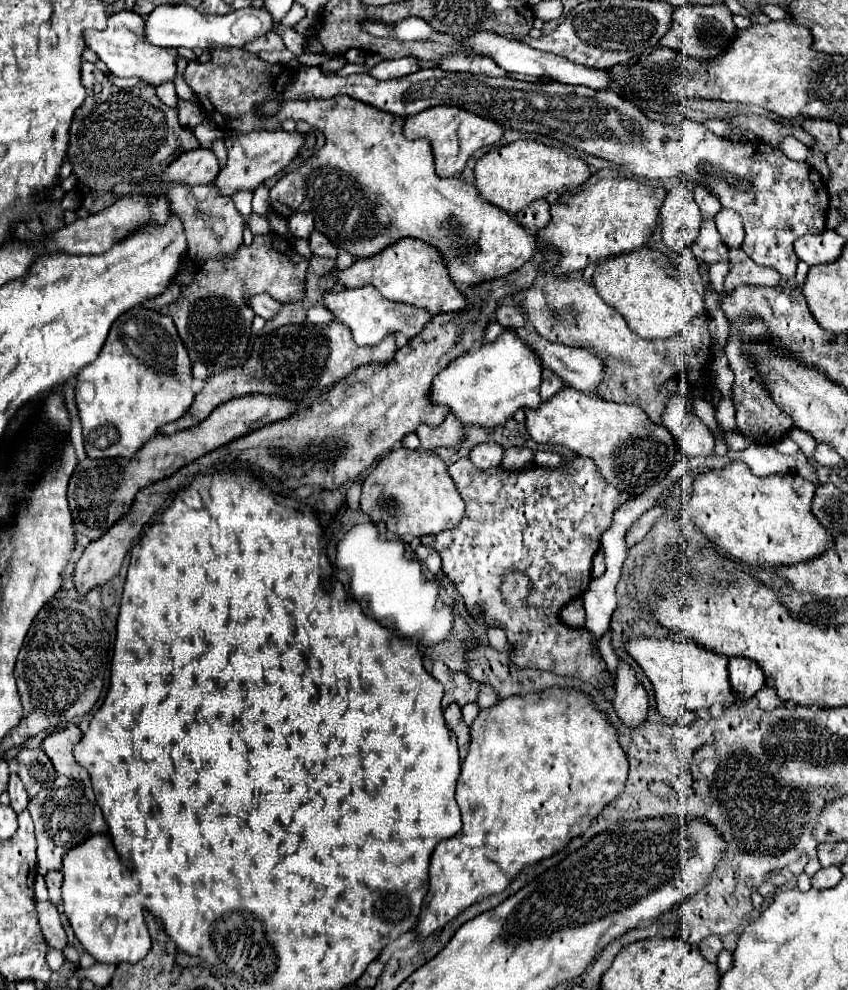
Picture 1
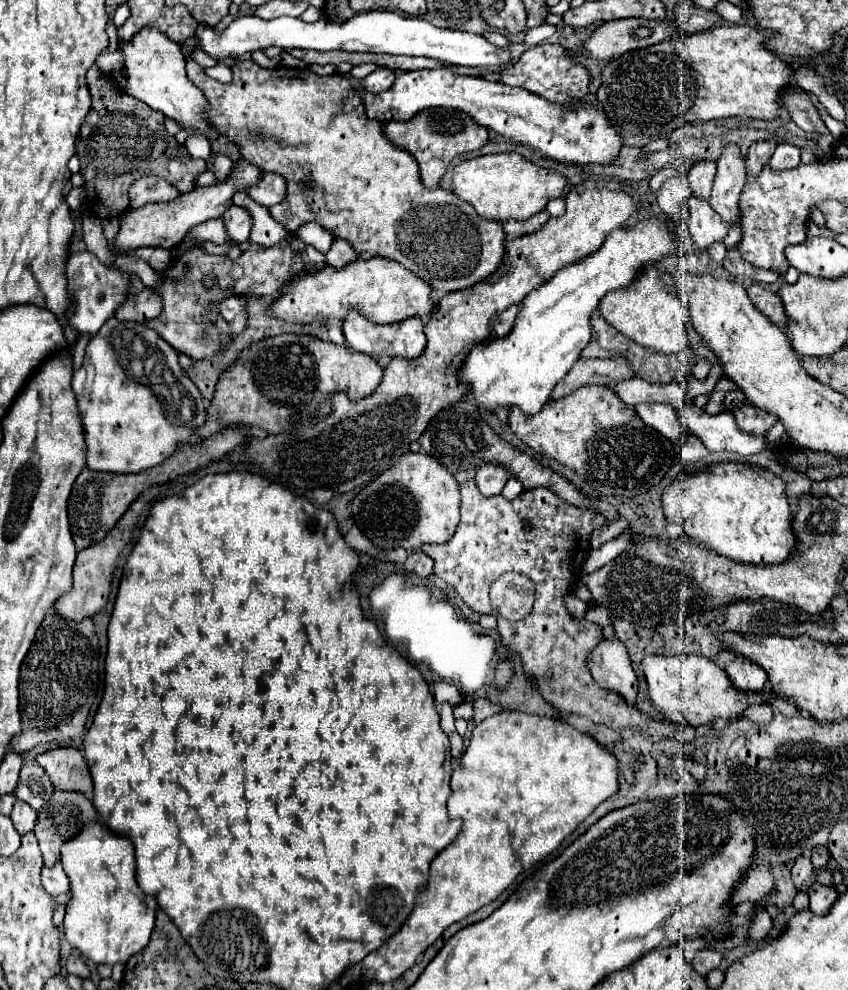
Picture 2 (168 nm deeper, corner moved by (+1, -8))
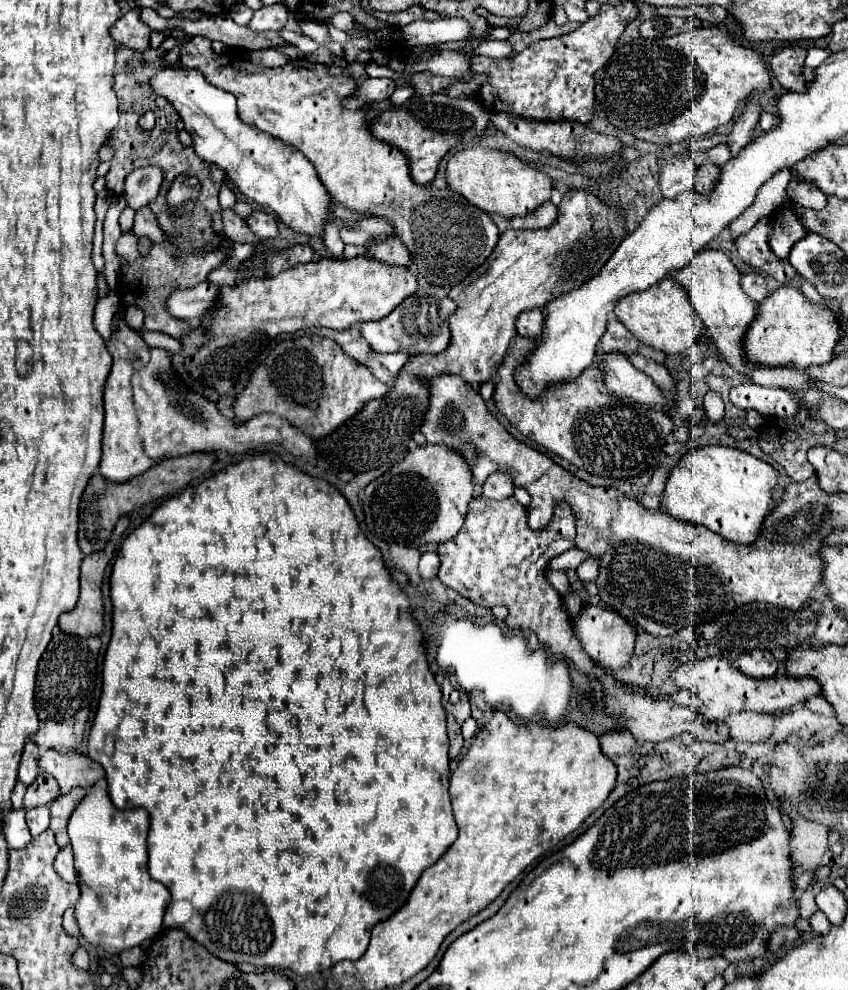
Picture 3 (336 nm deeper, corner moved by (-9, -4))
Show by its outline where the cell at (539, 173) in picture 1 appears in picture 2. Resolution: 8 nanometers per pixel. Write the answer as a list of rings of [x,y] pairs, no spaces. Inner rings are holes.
[[[499,153],[463,161],[453,171],[453,191],[459,199],[471,203],[485,219],[527,219],[545,209],[551,199],[563,197],[567,177],[555,169],[545,169],[519,153]]]

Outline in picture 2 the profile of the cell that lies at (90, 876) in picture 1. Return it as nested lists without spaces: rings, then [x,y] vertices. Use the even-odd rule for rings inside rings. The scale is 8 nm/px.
[[[89,823],[81,831],[81,835],[77,835],[61,847],[61,865],[71,881],[71,899],[67,903],[65,913],[65,939],[93,963],[125,963],[131,955],[139,953],[149,943],[157,903],[147,903],[143,895],[135,893],[135,889],[139,887],[135,883],[135,851],[131,841],[111,833],[101,823]]]

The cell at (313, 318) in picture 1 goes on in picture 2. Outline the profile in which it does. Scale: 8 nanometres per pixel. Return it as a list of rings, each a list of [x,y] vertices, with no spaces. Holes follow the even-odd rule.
[[[333,316],[329,317],[325,323],[325,333],[327,333],[327,337],[331,339],[331,341],[335,341],[335,343],[345,343],[345,337],[343,337],[342,331],[342,322]]]

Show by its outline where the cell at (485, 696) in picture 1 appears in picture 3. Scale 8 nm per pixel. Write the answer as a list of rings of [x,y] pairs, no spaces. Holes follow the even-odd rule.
[[[461,691],[461,697],[459,697],[457,703],[447,703],[447,701],[443,701],[443,707],[445,707],[447,713],[451,713],[451,715],[455,717],[455,721],[457,721],[459,725],[471,715],[469,697],[467,697],[467,693],[463,693],[463,691]]]

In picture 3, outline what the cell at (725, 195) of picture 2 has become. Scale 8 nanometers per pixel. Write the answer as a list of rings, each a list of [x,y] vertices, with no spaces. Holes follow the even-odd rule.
[[[749,101],[747,107],[743,109],[743,113],[739,115],[737,123],[733,125],[733,131],[727,135],[727,145],[731,147],[731,155],[737,155],[741,151],[741,147],[751,143],[757,123],[759,123],[759,115],[761,115],[759,103]]]

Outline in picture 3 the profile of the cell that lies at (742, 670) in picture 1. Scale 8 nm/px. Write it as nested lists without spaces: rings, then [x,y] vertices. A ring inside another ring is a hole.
[[[753,649],[753,651],[743,653],[743,655],[737,659],[737,667],[739,667],[745,675],[757,677],[757,679],[773,677],[775,671],[777,671],[777,663],[775,663],[773,655],[771,655],[769,651],[761,651],[761,649]]]

